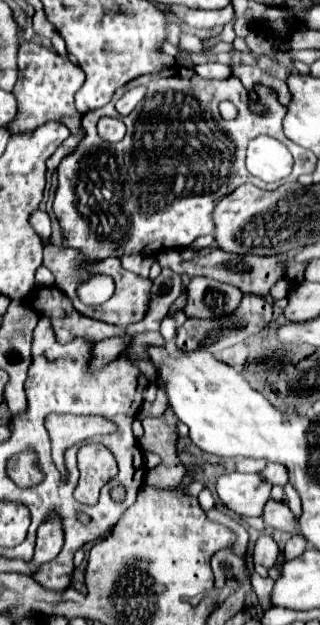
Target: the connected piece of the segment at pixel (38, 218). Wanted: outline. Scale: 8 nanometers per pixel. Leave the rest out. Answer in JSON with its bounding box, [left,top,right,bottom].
[29,210,51,239]

